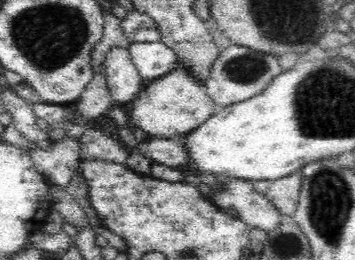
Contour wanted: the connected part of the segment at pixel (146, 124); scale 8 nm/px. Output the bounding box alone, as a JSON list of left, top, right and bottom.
[129,63,216,138]

